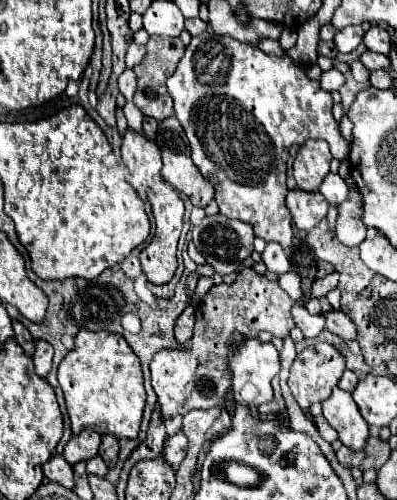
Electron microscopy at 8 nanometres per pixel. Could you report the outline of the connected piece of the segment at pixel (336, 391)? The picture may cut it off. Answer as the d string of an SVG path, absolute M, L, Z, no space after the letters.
M333 388L331 396L321 404L323 404L325 420L337 430L341 442L349 450L355 450L355 452L363 450L365 440L369 438L369 426L361 418L351 394L341 388Z

